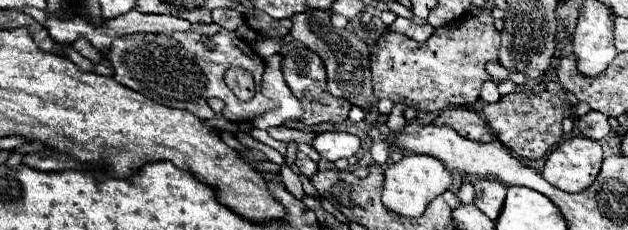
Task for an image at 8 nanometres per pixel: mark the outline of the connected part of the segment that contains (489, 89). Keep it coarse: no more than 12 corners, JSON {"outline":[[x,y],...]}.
{"outline":[[487,81],[481,89],[485,103],[495,103],[499,99],[497,83]]}

